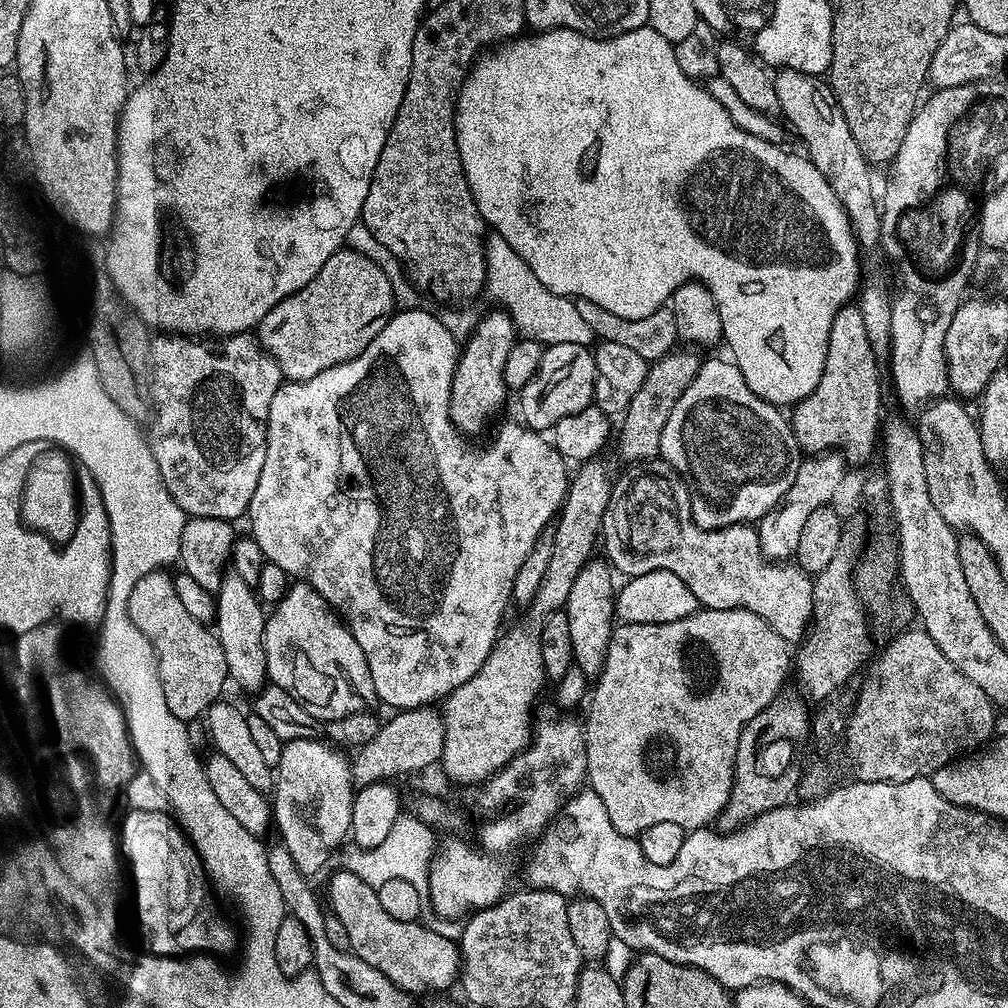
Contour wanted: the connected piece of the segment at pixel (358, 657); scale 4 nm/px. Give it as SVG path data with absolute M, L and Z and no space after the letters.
M296 582L287 589L284 597L277 600L264 621L264 645L268 663L268 680L282 686L314 718L322 722L335 722L346 714L358 714L377 707L374 678L370 678L370 666L362 646L354 642L354 634L335 610L310 585Z

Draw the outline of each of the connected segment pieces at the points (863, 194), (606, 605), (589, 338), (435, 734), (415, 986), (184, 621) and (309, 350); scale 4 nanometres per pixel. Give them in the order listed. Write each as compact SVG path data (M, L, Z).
M780 70L775 73L774 79L780 112L788 119L789 126L800 135L808 159L826 178L834 194L838 194L838 202L842 202L852 231L856 233L856 243L864 250L879 249L882 208L877 193L876 196L872 193L873 169L858 142L854 142L854 134L850 134L850 126L846 126L846 118L836 105L832 87L823 79L804 72Z
M589 562L582 570L578 570L578 578L574 578L574 586L570 590L570 598L564 603L563 612L570 618L570 646L575 667L581 668L589 678L599 677L606 662L606 650L610 646L612 629L616 620L617 585L612 585L614 572L607 563Z
M495 234L487 237L484 245L486 250L486 266L488 267L488 279L486 281L486 296L492 300L497 300L499 307L505 312L509 312L512 321L516 324L517 333L523 339L536 340L541 346L550 344L561 344L562 342L574 342L575 344L593 343L594 337L590 326L586 326L586 322L578 314L576 309L576 300L567 296L559 296L550 290L546 290L546 286L542 286L542 282L538 282L538 278L534 278L534 270L530 270L530 266L526 266L526 262L522 262L522 258L518 258L518 254L514 254L514 250L510 250L510 246L506 242L506 238Z
M435 707L397 711L389 720L385 719L381 723L373 741L355 751L350 762L352 787L360 791L366 788L364 781L369 785L381 783L394 780L396 776L420 772L432 764L434 766L440 761L444 744L444 717Z
M339 870L328 880L326 904L331 915L342 922L350 937L347 947L353 956L362 958L374 970L380 970L392 984L397 984L409 994L428 992L433 988L440 992L457 983L460 975L460 950L457 941L450 936L436 932L435 927L427 928L424 922L411 920L398 922L382 910L376 888L365 877L347 870Z
M157 570L138 578L138 586L130 590L128 603L130 622L150 638L156 655L156 672L166 694L166 706L174 718L193 722L207 713L208 707L221 699L224 683L230 677L226 666L226 654L222 654L220 640L211 627L190 618L186 606L176 597L174 576L168 570Z
M345 246L332 255L330 262L326 262L326 266L322 266L322 270L318 270L318 274L314 274L314 278L306 282L300 292L290 294L290 298L278 302L274 310L270 310L266 318L262 318L258 326L260 344L271 354L274 362L278 362L281 377L285 381L314 378L314 374L330 370L330 366L353 360L355 356L362 354L362 350L366 350L366 346L370 346L370 342L374 342L374 338L378 338L382 326L386 326L386 322L398 308L392 284L393 277L377 261Z

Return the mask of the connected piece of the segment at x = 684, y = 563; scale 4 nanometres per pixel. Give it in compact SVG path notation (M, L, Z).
M664 459L632 462L625 468L628 469L620 477L615 477L602 529L602 552L604 548L611 567L619 575L621 572L621 577L650 574L650 570L670 570L686 582L697 605L718 610L745 608L750 614L758 614L758 618L762 618L762 622L770 625L782 639L803 641L812 623L813 577L809 573L792 562L769 560L760 545L760 533L753 525L735 524L718 530L700 528L690 510L688 488Z

